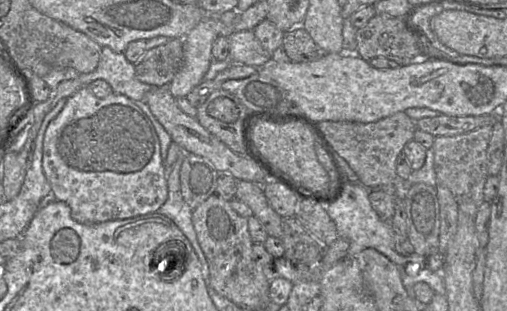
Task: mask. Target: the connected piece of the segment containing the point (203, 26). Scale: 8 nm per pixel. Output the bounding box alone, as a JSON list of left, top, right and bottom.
[168,18,221,98]

